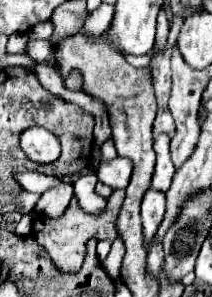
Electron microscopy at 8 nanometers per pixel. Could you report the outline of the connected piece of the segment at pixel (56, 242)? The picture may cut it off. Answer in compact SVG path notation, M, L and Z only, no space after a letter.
M115 189L111 193L111 197L107 199L107 207L103 209L103 215L87 215L81 207L77 207L75 197L71 199L69 207L65 209L65 213L57 219L47 217L43 213L39 213L37 217L33 215L33 237L39 245L43 245L53 261L55 267L59 267L59 273L77 273L81 269L83 257L85 257L85 243L95 237L95 239L109 239L113 241L117 237L117 229L115 229L115 219L119 215L119 209L123 205L125 199L125 191L123 189Z

